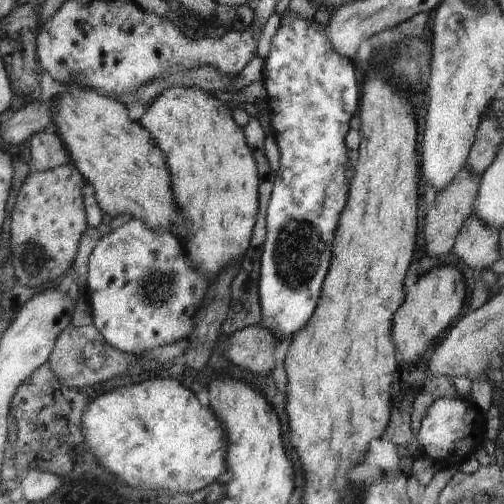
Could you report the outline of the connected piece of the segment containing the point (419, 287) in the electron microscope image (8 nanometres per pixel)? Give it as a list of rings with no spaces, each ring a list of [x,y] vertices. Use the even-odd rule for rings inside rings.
[[[442,264],[436,266],[434,270],[428,270],[428,274],[424,274],[408,290],[406,302],[394,314],[394,322],[392,322],[392,338],[396,342],[396,360],[400,366],[412,366],[420,356],[430,352],[430,343],[440,334],[444,334],[460,314],[466,288],[460,270],[452,264]]]

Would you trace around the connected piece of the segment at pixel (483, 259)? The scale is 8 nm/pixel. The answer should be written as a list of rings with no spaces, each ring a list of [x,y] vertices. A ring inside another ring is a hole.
[[[470,214],[468,220],[464,220],[458,236],[453,246],[454,254],[466,264],[470,266],[472,270],[481,270],[484,272],[484,268],[491,268],[496,262],[502,260],[500,254],[500,232],[490,228],[490,226],[484,226],[484,222],[476,216],[476,214]]]

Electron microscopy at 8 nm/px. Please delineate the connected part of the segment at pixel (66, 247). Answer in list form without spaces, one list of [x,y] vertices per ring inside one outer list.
[[[58,166],[46,174],[32,174],[18,192],[12,216],[12,266],[22,286],[40,288],[58,280],[78,252],[80,236],[86,230],[82,208],[84,178],[72,166]]]

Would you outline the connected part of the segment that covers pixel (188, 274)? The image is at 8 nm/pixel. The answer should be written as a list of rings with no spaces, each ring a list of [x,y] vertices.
[[[132,217],[96,242],[87,268],[92,325],[110,346],[144,356],[160,346],[187,339],[194,330],[196,312],[209,284],[202,272],[190,270],[180,242],[170,232],[150,230],[142,220]]]

